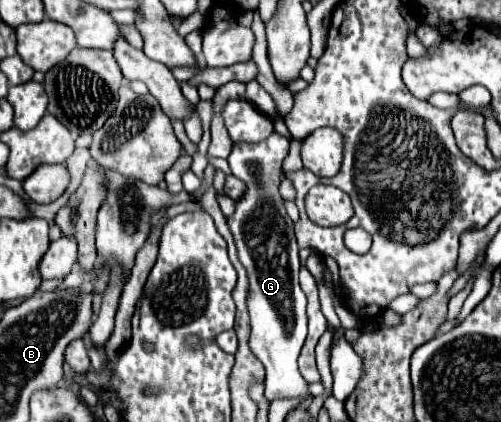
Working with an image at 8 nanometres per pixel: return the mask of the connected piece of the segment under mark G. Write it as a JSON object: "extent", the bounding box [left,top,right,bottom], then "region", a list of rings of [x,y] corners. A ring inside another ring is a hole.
{"extent":[227,134,309,398],"region":[[[271,134],[263,142],[235,142],[227,158],[233,176],[245,182],[247,190],[235,202],[235,212],[227,218],[233,234],[239,262],[247,270],[249,296],[247,308],[251,318],[249,346],[255,358],[265,366],[265,398],[309,398],[307,382],[299,374],[297,358],[307,336],[305,294],[299,286],[299,248],[293,232],[293,222],[285,212],[279,194],[281,162],[289,152],[289,140],[281,134]]]}

